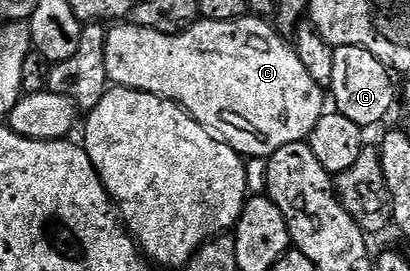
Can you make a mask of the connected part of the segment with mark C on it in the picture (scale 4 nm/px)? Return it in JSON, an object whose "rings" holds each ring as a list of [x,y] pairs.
{"rings":[[[243,17],[232,21],[202,19],[179,35],[156,33],[156,29],[144,29],[126,21],[107,30],[104,65],[111,84],[171,99],[197,123],[213,131],[222,142],[237,151],[239,156],[269,157],[284,145],[309,140],[312,129],[316,129],[316,121],[320,121],[328,107],[323,84],[310,76],[298,52],[281,37],[262,17]]]}

